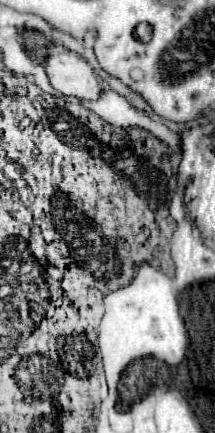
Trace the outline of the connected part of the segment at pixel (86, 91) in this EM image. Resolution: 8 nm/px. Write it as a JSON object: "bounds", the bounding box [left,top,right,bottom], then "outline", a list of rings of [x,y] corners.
{"bounds":[45,53,99,99],"outline":[[[59,53],[47,57],[45,71],[55,91],[77,99],[99,99],[97,75],[85,59],[75,53]]]}

